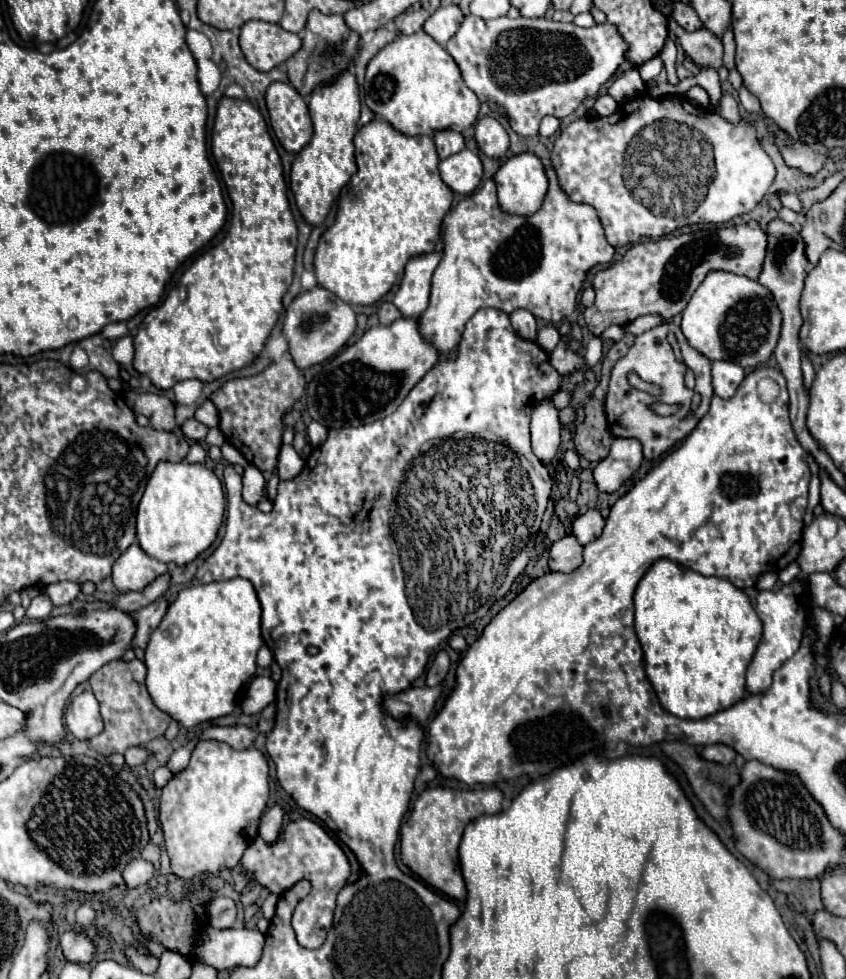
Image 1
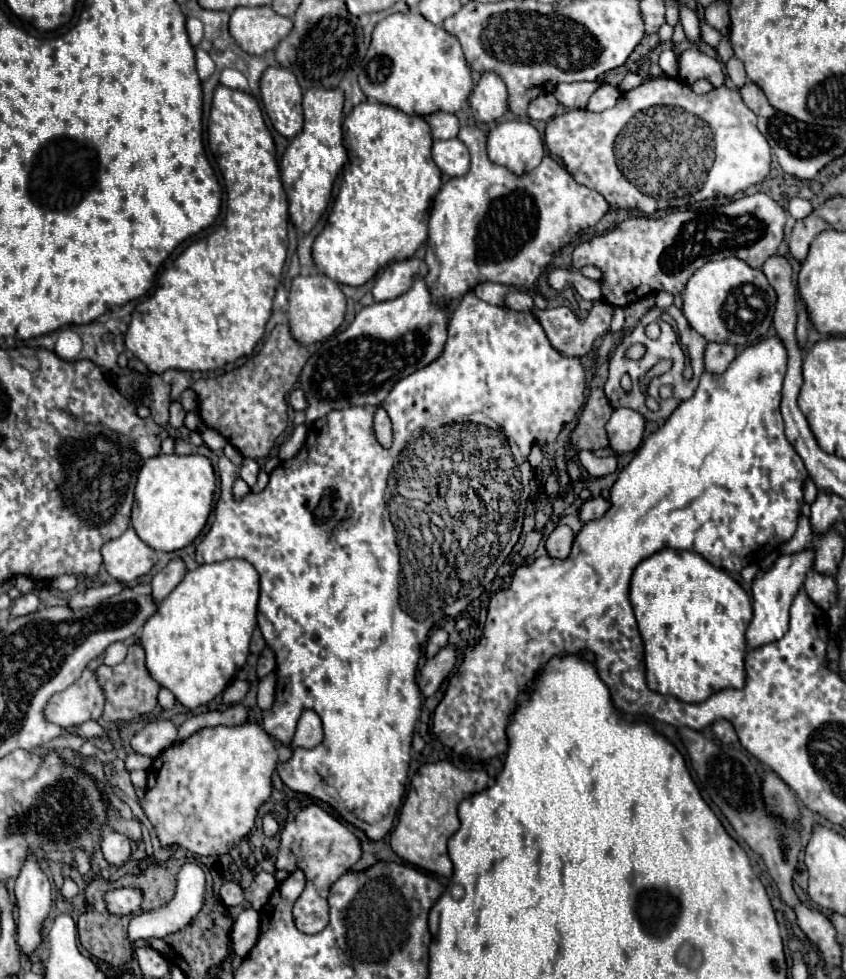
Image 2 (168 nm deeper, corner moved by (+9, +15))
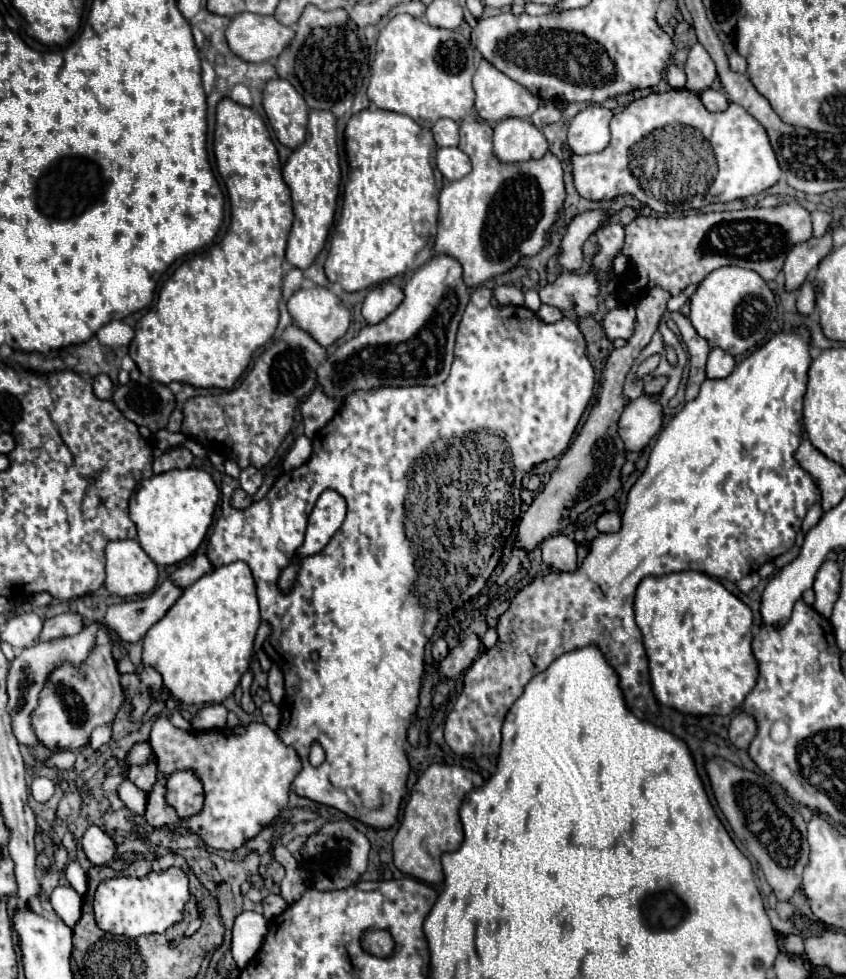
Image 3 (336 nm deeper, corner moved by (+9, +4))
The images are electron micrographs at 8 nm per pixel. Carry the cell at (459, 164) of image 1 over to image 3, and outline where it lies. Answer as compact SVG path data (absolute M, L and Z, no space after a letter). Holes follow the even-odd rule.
M439 148L437 150L437 168L445 176L445 180L459 180L471 172L471 162L465 152L459 148Z

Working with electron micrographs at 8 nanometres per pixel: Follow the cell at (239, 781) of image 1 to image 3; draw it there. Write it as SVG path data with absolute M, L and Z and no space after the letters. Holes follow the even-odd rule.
M157 718L157 722L153 724L149 742L157 756L159 776L147 798L147 812L145 812L147 824L151 824L155 828L165 828L167 832L177 832L181 828L187 828L191 832L197 832L197 836L201 838L201 842L205 846L211 846L215 850L241 848L247 840L255 838L275 816L279 816L279 812L287 806L291 782L297 776L297 772L301 770L301 760L299 760L297 752L293 748L285 746L279 740L279 736L275 734L275 730L271 730L267 724L257 724L257 722L251 722L247 726L247 732L237 736L237 734L225 734L223 730L183 732L183 730L175 728L167 718ZM183 770L193 772L203 782L203 790L205 790L203 808L199 814L193 814L191 818L179 818L175 808L169 806L165 800L169 776L173 772L183 772Z

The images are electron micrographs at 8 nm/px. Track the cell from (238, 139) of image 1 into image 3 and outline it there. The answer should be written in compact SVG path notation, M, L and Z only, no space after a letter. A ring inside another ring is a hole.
M223 98L219 104L217 104L217 124L215 124L215 134L213 134L213 152L215 152L215 160L217 160L217 170L227 186L227 194L229 194L229 200L231 200L231 226L229 226L229 232L227 236L223 238L223 242L212 246L209 252L195 256L193 260L187 260L183 262L175 272L173 276L165 282L165 286L161 288L159 292L159 298L157 298L157 304L155 308L151 308L139 322L137 322L137 336L133 338L133 342L129 344L129 356L135 360L137 368L161 382L161 384L169 384L173 380L177 382L185 382L185 384L191 384L191 386L197 386L197 388L233 388L233 384L239 380L239 376L245 372L245 368L249 366L251 362L251 356L257 348L261 348L265 342L269 342L269 338L273 336L275 328L277 328L277 320L279 320L279 300L281 300L281 280L283 280L283 260L285 260L285 246L287 246L287 236L289 236L289 230L291 230L291 224L293 224L293 208L291 208L291 194L289 194L289 188L287 184L283 182L283 176L281 176L281 163L279 160L277 148L273 146L271 142L271 136L267 132L267 126L263 122L263 118L253 110L253 108L247 108L247 106L241 106L237 102L233 102L231 98Z

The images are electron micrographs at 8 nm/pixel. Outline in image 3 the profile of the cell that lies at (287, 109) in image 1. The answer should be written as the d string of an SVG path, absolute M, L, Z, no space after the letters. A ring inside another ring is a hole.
M275 78L265 84L263 108L277 140L283 146L297 148L305 142L307 104L287 80Z

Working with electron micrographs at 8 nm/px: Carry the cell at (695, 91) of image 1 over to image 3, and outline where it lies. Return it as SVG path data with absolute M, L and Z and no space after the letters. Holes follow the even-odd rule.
M707 88L707 90L703 90L701 92L701 102L703 102L703 106L709 110L709 112L719 112L719 110L723 110L723 108L727 108L727 104L729 104L729 100L727 100L727 96L725 96L725 92L723 90L713 90L713 88Z

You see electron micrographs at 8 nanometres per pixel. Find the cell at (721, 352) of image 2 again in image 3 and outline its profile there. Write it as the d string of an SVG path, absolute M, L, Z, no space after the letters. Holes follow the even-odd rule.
M713 348L707 360L707 378L727 378L735 368L735 360L729 352Z

